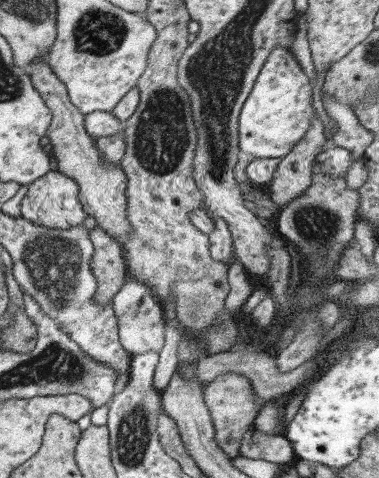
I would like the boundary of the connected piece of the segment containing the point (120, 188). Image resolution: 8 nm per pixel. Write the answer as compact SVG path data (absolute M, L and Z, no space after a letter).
M48 61L34 62L30 67L29 77L52 115L51 123L46 129L46 136L52 144L54 153L50 155L57 163L56 170L78 183L79 198L84 210L96 219L97 226L103 228L119 242L124 254L124 244L131 235L131 224L127 215L126 173L120 164L111 165L105 161L103 154L95 144L96 140L86 132L85 115L72 104L65 84L56 76Z

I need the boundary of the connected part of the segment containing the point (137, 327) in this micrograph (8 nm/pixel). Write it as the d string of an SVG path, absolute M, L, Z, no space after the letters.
M126 282L114 295L113 309L118 323L120 344L133 355L144 354L146 351L158 351L165 343L165 323L162 320L162 303L146 285L138 282Z

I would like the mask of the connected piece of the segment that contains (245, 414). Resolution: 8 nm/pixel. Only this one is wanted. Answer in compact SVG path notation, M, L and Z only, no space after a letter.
M227 372L206 383L203 389L205 404L209 409L216 432L216 443L230 458L238 457L242 436L253 425L262 406L253 392L250 381L240 372Z

